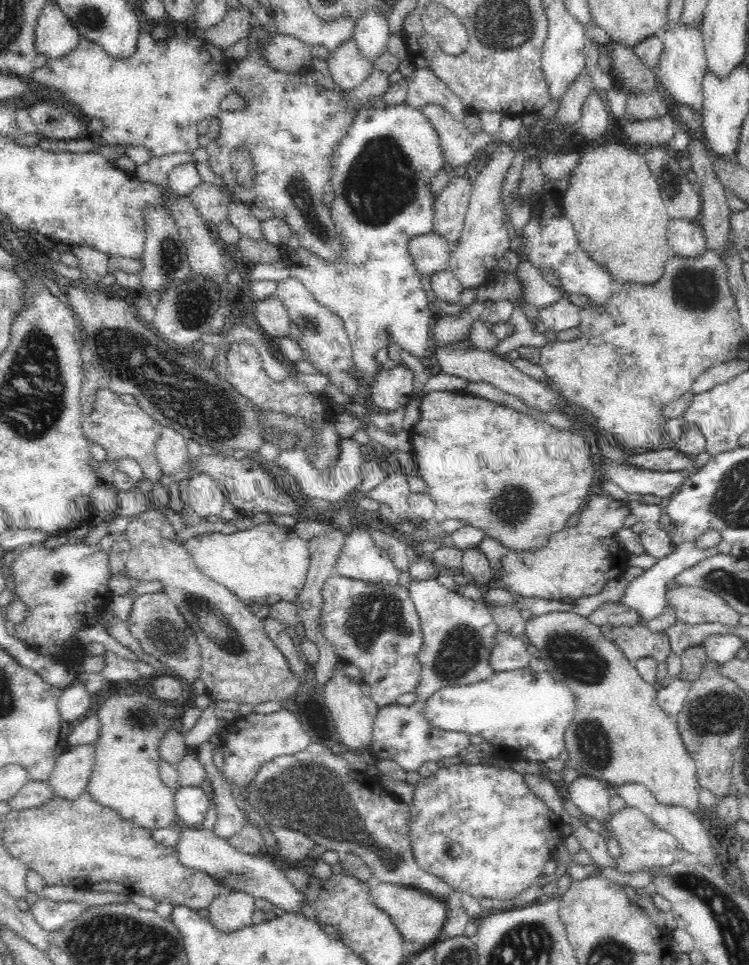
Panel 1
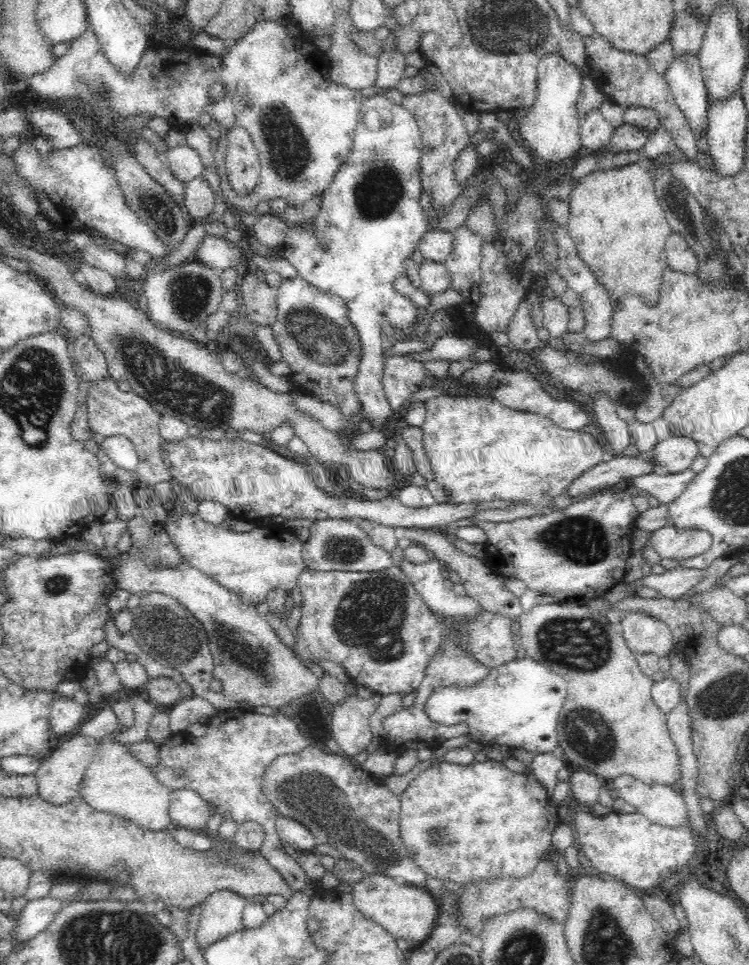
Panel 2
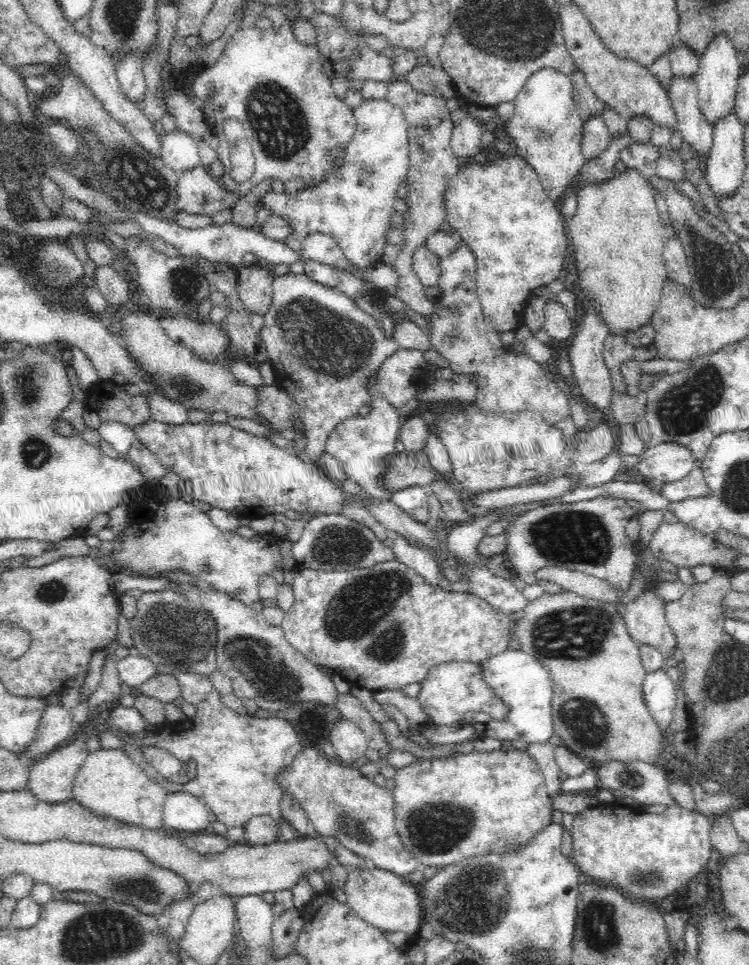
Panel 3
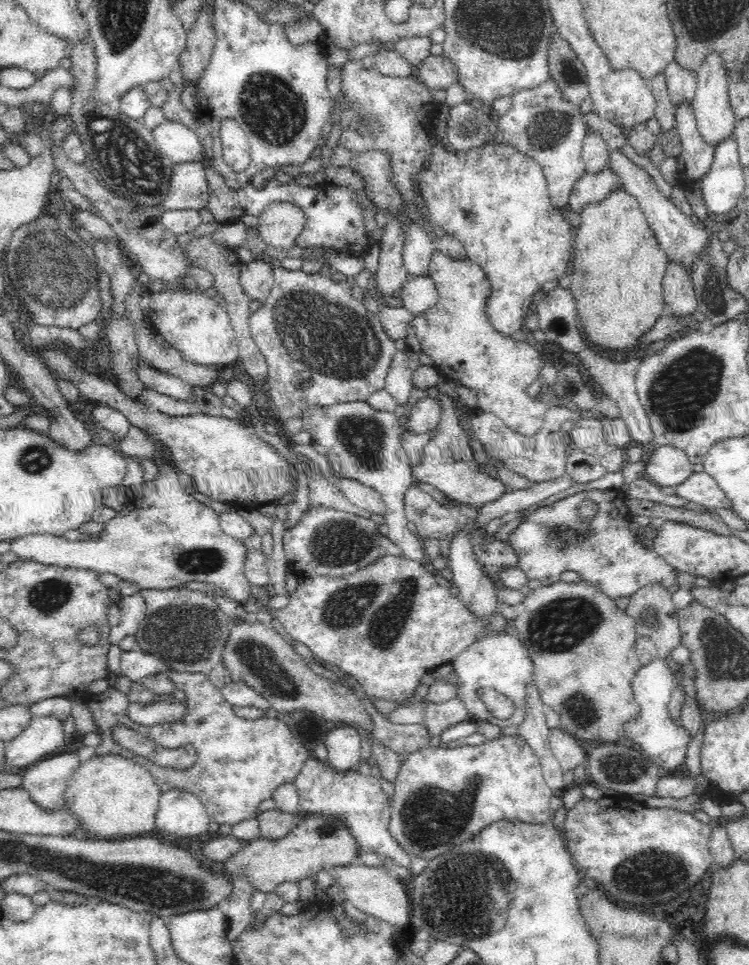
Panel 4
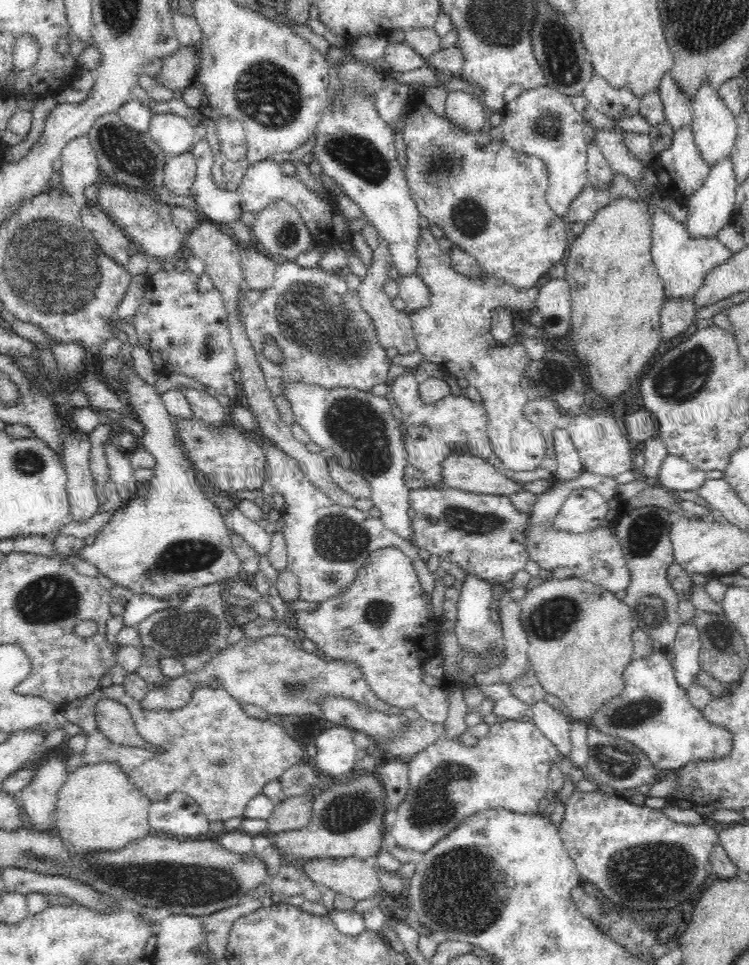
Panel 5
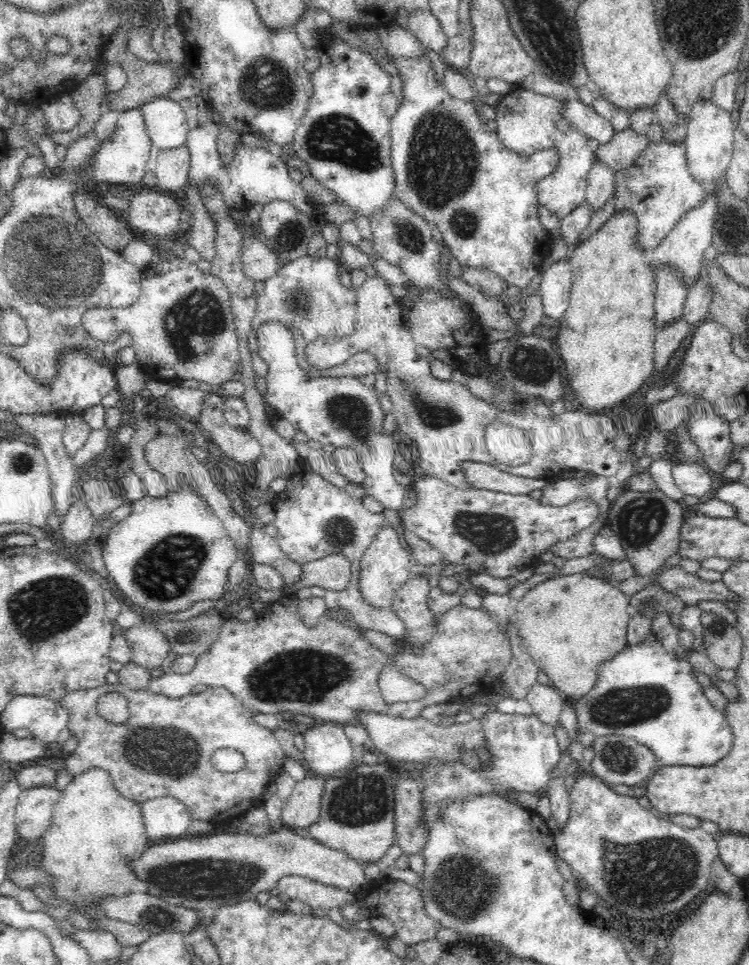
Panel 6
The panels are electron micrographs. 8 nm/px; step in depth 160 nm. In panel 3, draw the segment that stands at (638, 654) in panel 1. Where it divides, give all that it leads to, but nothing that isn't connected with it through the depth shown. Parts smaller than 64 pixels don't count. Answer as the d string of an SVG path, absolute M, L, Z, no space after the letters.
M650 589L626 604L623 616L628 634L640 645L652 646L669 659L677 649L676 635L665 617L665 604Z

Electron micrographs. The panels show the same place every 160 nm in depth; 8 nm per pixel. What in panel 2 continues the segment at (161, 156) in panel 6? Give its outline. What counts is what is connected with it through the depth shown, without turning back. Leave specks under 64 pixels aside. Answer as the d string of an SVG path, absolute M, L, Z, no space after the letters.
M202 175L185 184L185 209L195 221L212 214L215 204L216 196Z

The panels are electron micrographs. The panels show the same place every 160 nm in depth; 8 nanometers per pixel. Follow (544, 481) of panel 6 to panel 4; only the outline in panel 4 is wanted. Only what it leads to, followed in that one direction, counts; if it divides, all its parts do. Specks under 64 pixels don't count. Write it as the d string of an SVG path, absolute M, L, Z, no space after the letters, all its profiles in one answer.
M450 398L440 400L442 402L442 414L433 432L431 439L422 450L422 460L419 465L411 466L413 482L419 480L424 484L432 484L434 488L443 492L445 496L460 504L471 504L472 506L483 505L498 500L504 493L508 492L504 483L496 477L486 473L486 470L477 468L478 462L474 460L474 449L470 446L466 432L458 419L458 413L454 402Z

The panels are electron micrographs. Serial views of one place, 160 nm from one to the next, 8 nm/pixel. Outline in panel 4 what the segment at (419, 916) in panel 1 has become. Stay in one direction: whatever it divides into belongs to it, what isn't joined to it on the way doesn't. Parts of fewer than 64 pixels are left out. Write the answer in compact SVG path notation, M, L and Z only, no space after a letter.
M358 862L340 866L331 871L333 882L342 886L346 898L355 906L373 918L384 920L396 929L406 930L406 924L411 920L412 903L407 890L407 882L397 878L383 867L366 866Z

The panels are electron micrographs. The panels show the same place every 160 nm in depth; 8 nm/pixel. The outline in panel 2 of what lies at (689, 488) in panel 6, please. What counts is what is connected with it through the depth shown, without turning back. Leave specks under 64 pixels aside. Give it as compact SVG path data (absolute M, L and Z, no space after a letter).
M672 435L656 444L649 455L654 463L653 472L679 473L690 468L699 449L690 437Z

